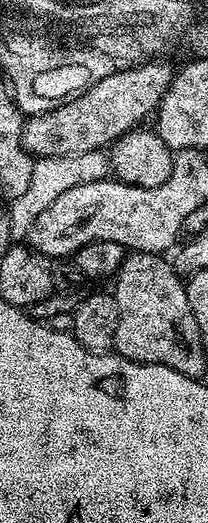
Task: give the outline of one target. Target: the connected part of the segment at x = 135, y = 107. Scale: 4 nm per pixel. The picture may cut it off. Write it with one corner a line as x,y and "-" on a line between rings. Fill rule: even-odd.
154,57
135,67
128,67
119,73
111,73
111,77
103,77
95,85
91,85
80,95
65,100
55,109
44,111
38,115
30,115
21,125
21,145
34,157
61,157
63,154
87,153
100,151
117,142
128,131
140,128
145,118
152,116
157,106
163,101
167,89
173,84
175,67
169,63
161,63
160,58

